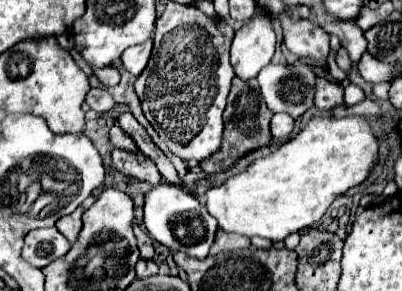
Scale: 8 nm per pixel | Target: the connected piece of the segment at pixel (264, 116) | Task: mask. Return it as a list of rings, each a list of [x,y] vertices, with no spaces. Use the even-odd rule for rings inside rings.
[[[235,77],[231,93],[229,93],[229,99],[227,99],[227,109],[225,109],[225,115],[223,115],[223,119],[225,119],[223,145],[221,145],[221,149],[209,161],[201,163],[203,171],[209,173],[209,175],[227,171],[233,163],[237,163],[247,153],[251,153],[255,149],[269,147],[271,141],[273,141],[273,135],[271,135],[271,129],[269,129],[271,117],[273,117],[273,113],[267,109],[267,105],[263,103],[263,97],[259,95],[257,79],[243,81],[243,79]]]

